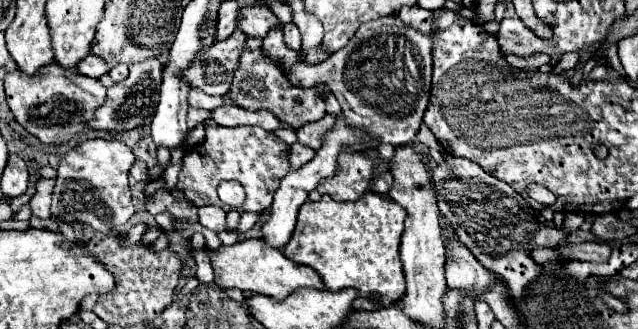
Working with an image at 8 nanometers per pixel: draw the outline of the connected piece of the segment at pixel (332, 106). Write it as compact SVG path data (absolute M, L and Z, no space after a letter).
M320 83L320 87L326 91L326 111L328 111L330 115L334 115L334 117L340 117L340 115L342 115L342 109L340 109L340 105L338 105L336 97L330 93L330 89L328 89L326 85L322 85L322 83Z

